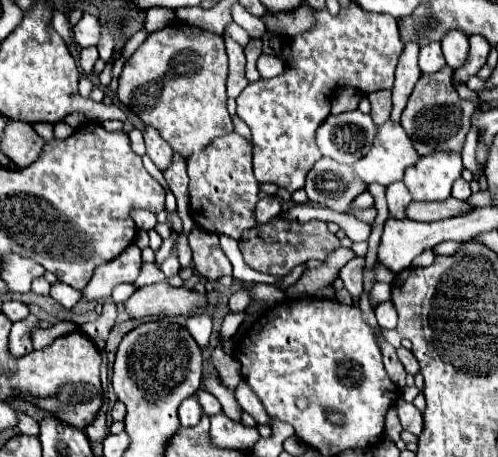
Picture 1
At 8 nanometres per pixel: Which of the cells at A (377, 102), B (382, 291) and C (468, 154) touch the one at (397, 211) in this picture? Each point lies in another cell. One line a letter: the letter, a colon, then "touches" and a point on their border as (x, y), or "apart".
A: apart
B: apart
C: apart

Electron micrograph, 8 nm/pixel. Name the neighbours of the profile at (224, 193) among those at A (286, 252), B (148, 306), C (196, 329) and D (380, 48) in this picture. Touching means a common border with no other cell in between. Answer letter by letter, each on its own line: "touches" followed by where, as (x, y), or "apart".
A: touches (246, 230)
B: apart
C: apart
D: touches (252, 165)

